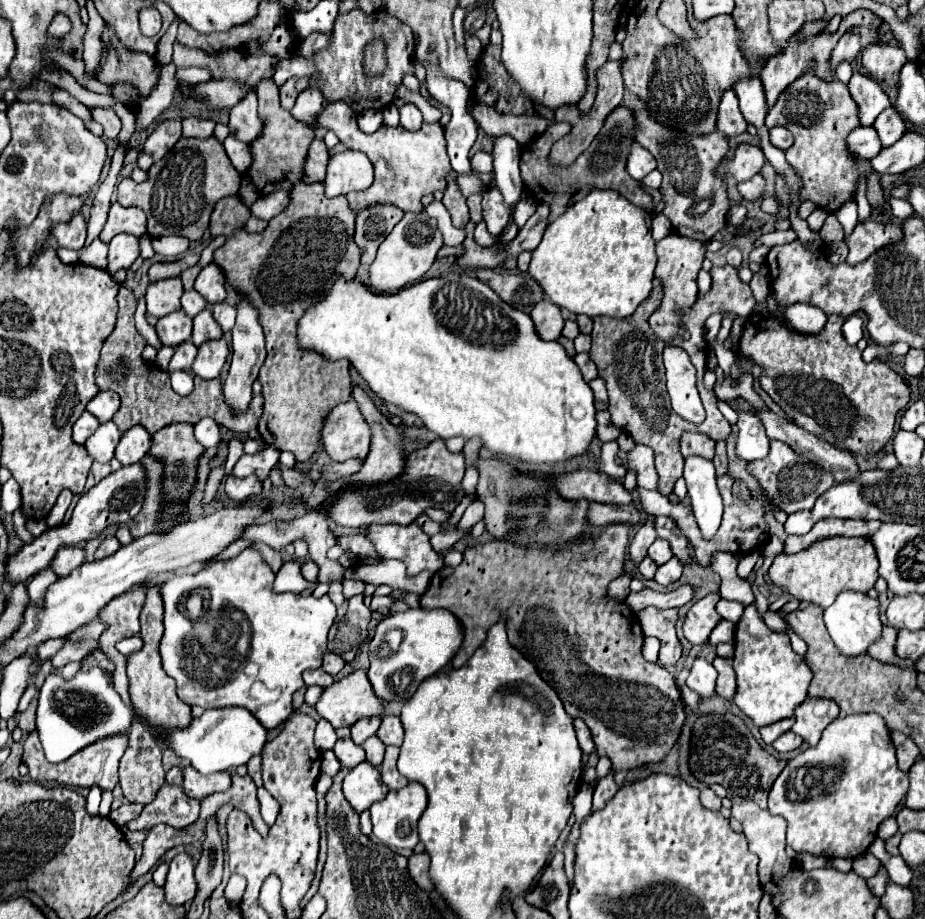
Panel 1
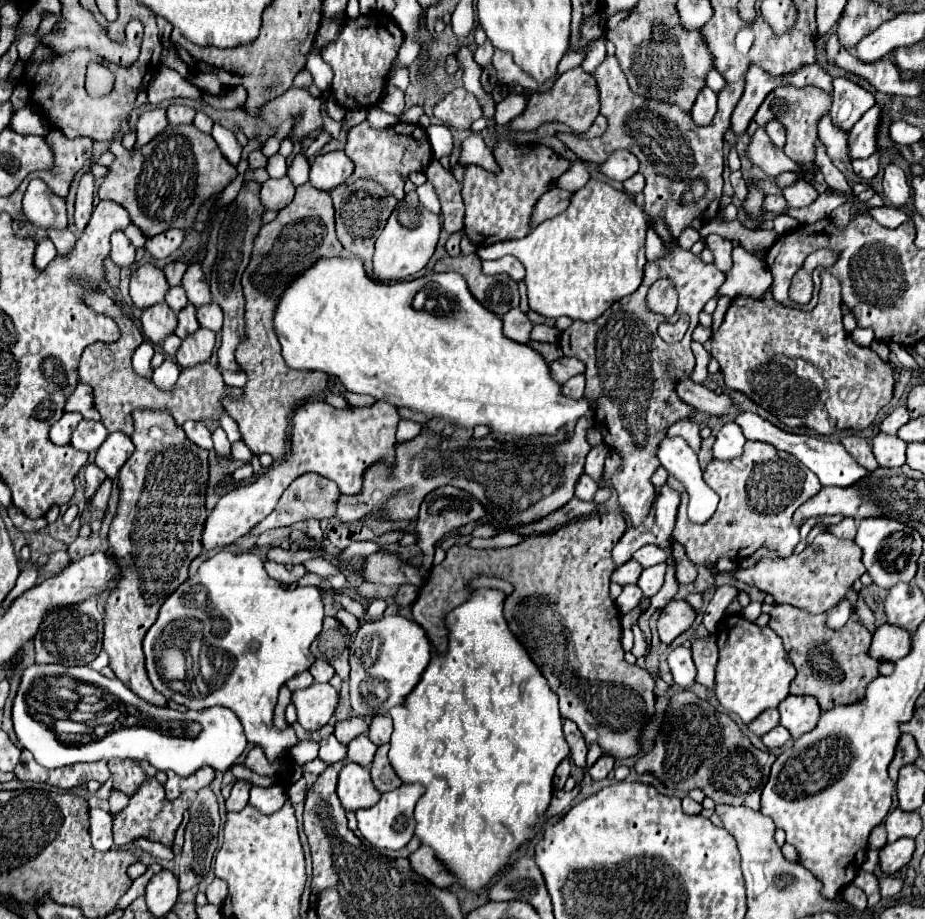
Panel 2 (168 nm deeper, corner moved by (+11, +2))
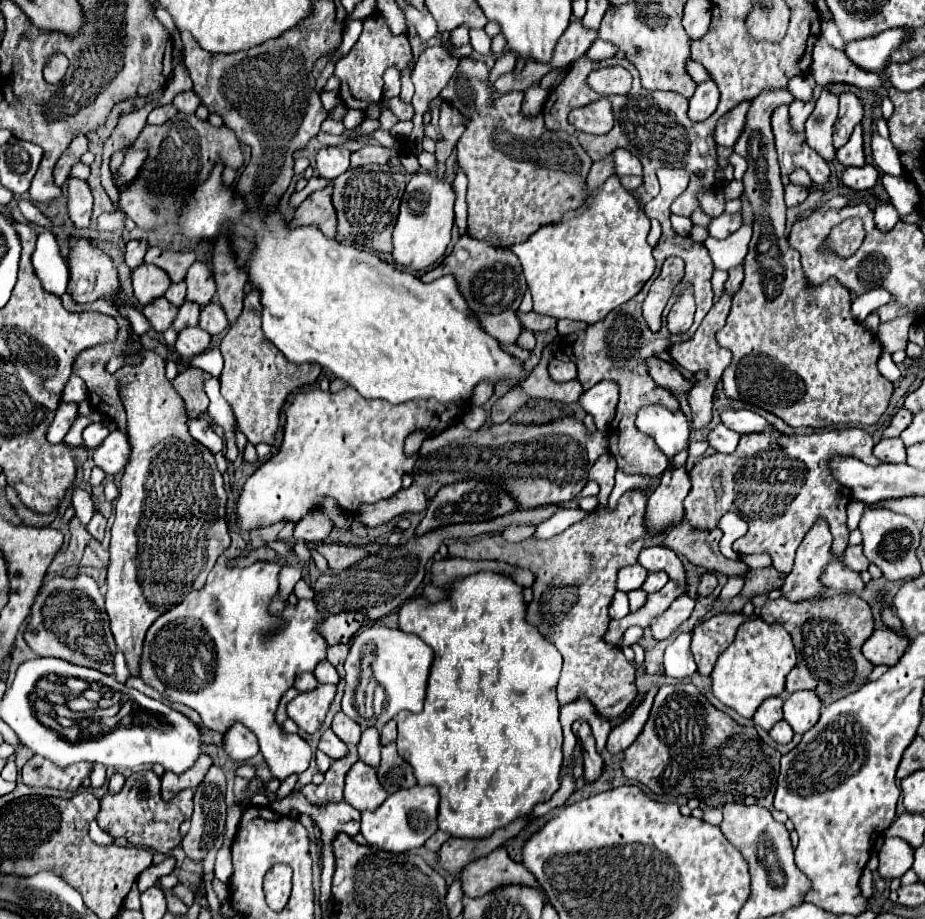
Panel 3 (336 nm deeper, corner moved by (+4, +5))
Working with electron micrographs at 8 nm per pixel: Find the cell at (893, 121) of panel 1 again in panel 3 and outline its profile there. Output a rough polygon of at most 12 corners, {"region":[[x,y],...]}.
{"region":[[862,127],[836,151],[844,167],[862,167]]}

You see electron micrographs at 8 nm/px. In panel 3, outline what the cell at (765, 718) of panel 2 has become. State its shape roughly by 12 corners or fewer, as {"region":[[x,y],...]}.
{"region":[[780,695],[764,701],[752,721],[764,731],[782,719]]}

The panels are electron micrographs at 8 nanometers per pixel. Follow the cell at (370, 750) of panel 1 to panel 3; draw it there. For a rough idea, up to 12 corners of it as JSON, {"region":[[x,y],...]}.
{"region":[[368,727],[358,743],[360,761],[380,765],[380,733]]}

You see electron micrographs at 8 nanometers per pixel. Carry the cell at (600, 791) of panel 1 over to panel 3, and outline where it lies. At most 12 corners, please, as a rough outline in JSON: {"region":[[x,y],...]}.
{"region":[[658,685],[608,735],[606,749],[622,753],[642,731]]}

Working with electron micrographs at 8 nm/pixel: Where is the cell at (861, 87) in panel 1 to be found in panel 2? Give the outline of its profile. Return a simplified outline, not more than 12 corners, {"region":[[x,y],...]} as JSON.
{"region":[[849,78],[833,80],[831,120],[841,130],[875,104]]}

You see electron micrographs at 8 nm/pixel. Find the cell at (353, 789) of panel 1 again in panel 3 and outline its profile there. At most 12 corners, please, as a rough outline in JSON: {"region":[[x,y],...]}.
{"region":[[362,761],[346,775],[344,801],[378,809],[388,793]]}

